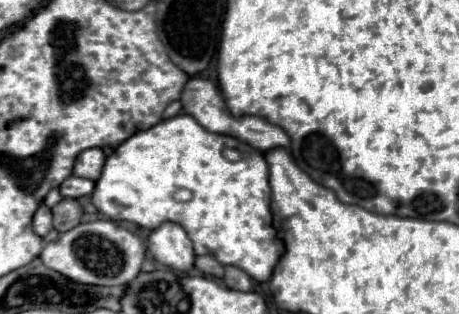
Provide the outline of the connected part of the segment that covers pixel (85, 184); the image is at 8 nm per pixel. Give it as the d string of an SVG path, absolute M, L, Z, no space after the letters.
M68 177L62 185L60 185L60 193L64 197L84 197L84 195L92 195L94 191L94 181L90 179L82 179L82 177Z

